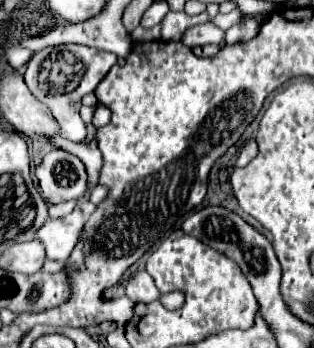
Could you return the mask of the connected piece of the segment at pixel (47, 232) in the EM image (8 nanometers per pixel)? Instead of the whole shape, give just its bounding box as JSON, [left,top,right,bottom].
[36,207,84,261]

